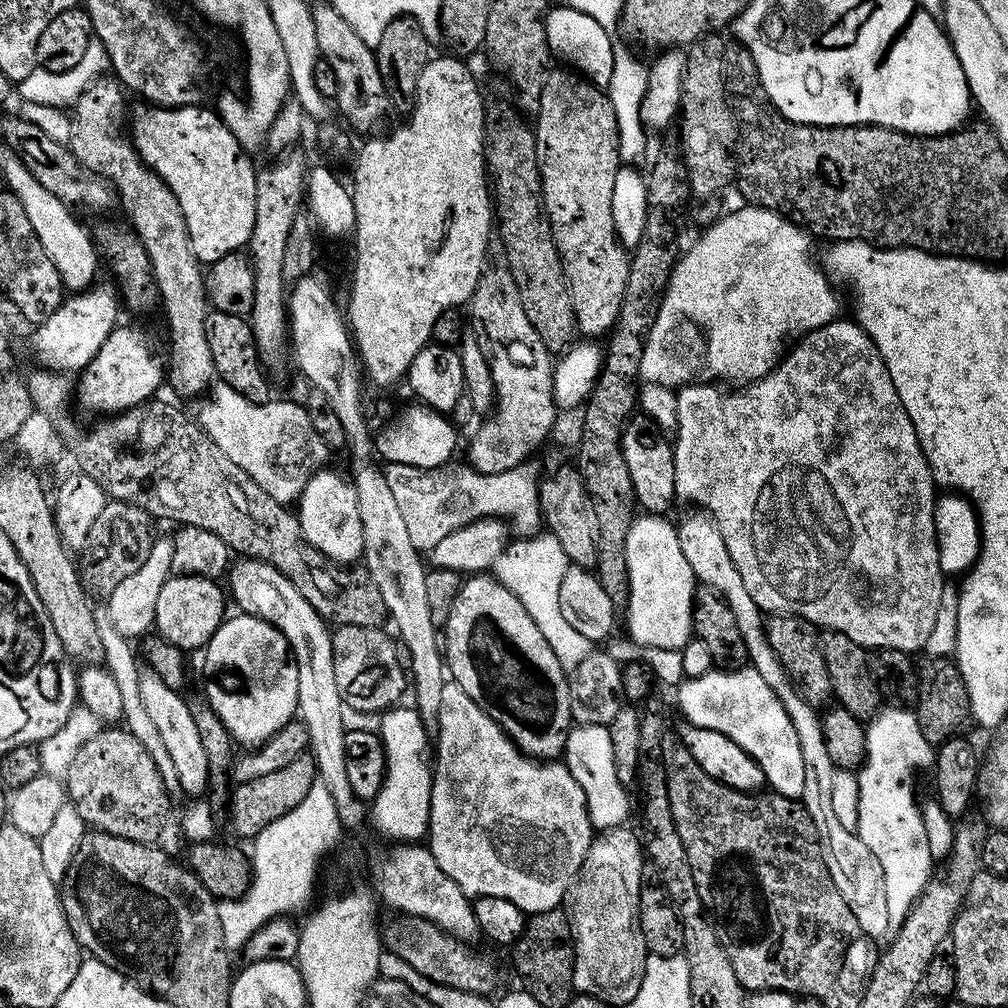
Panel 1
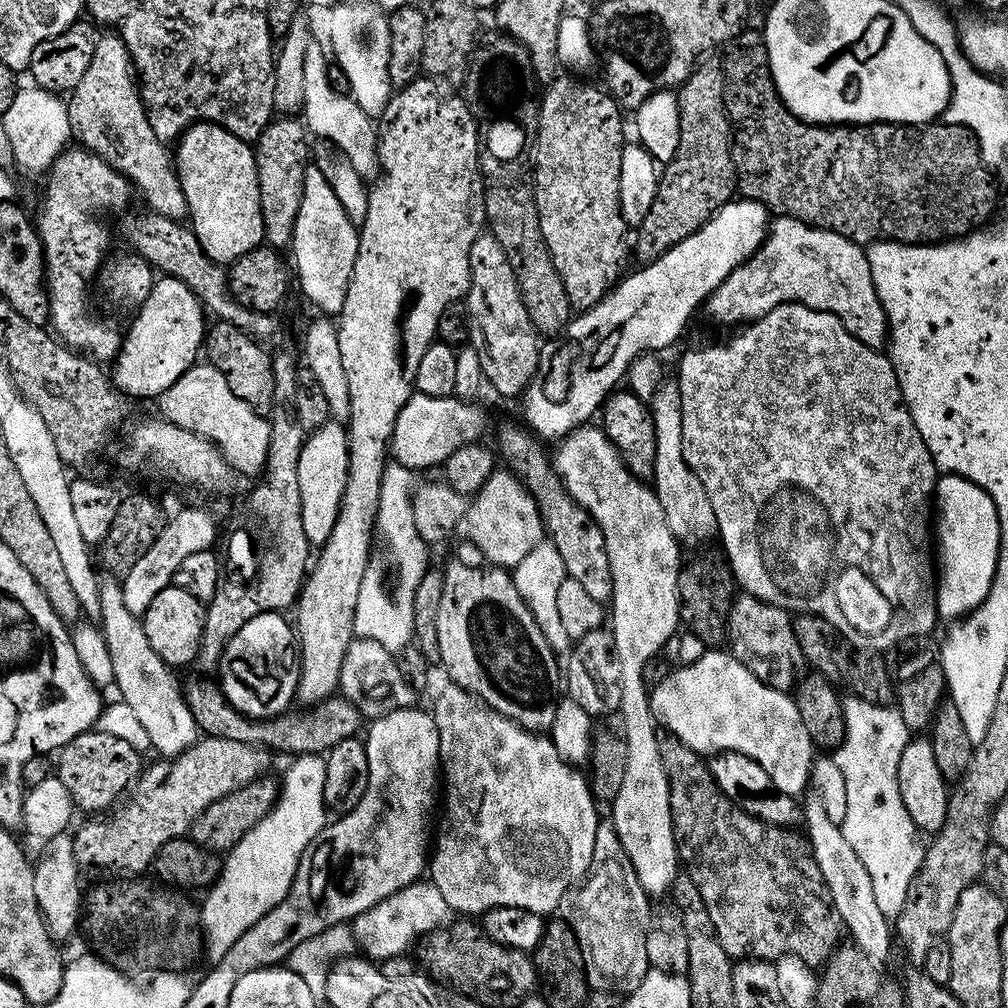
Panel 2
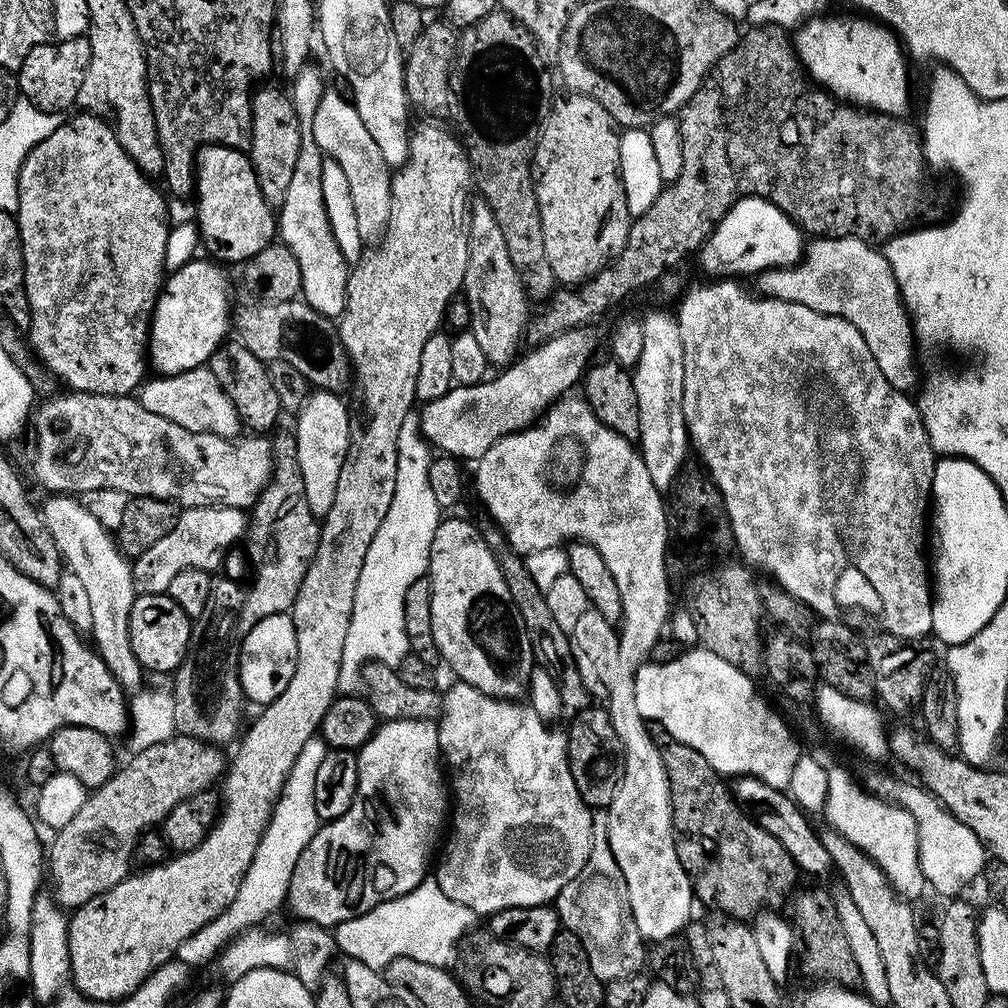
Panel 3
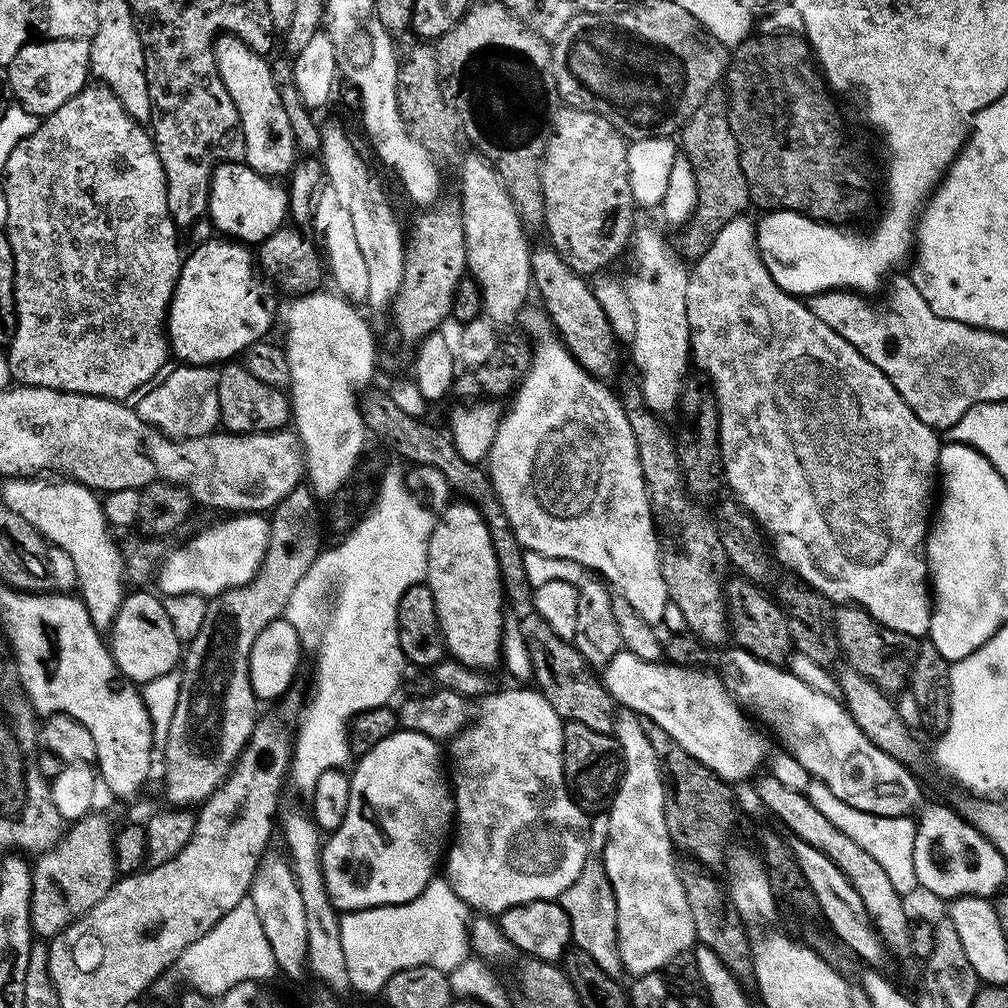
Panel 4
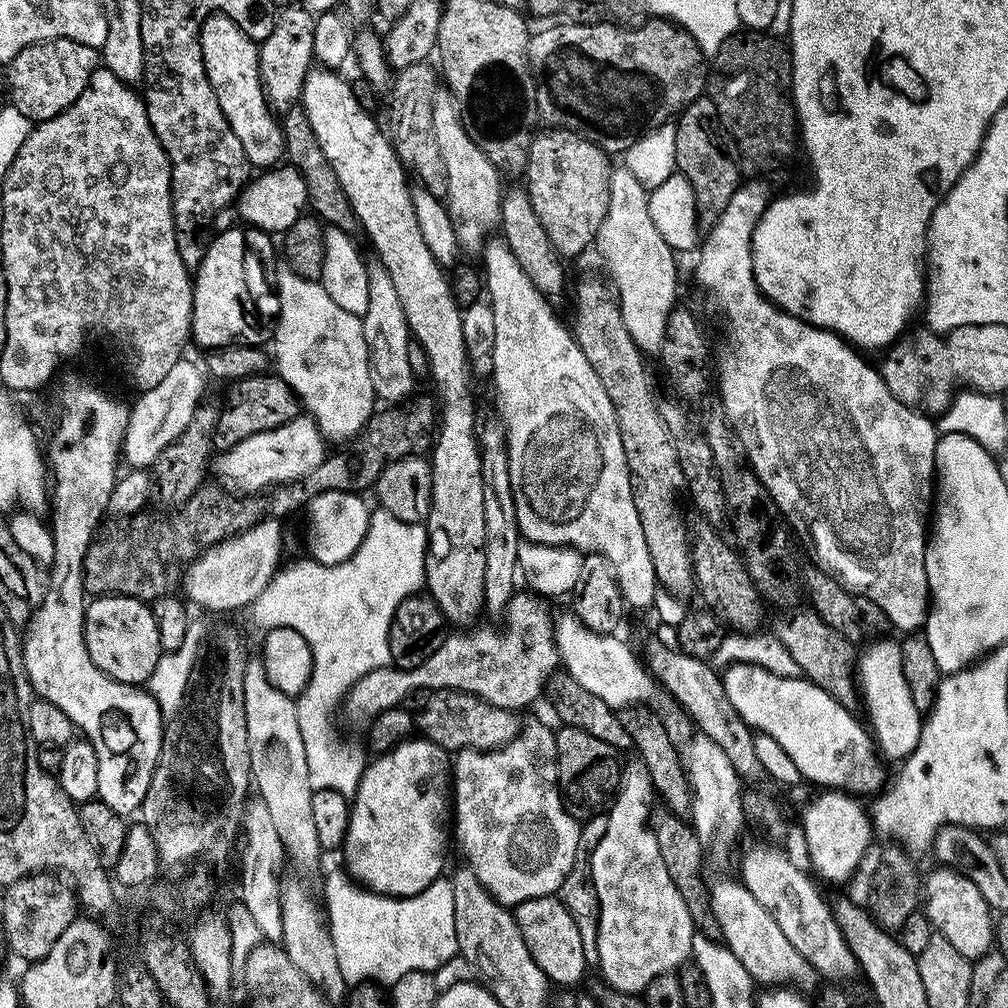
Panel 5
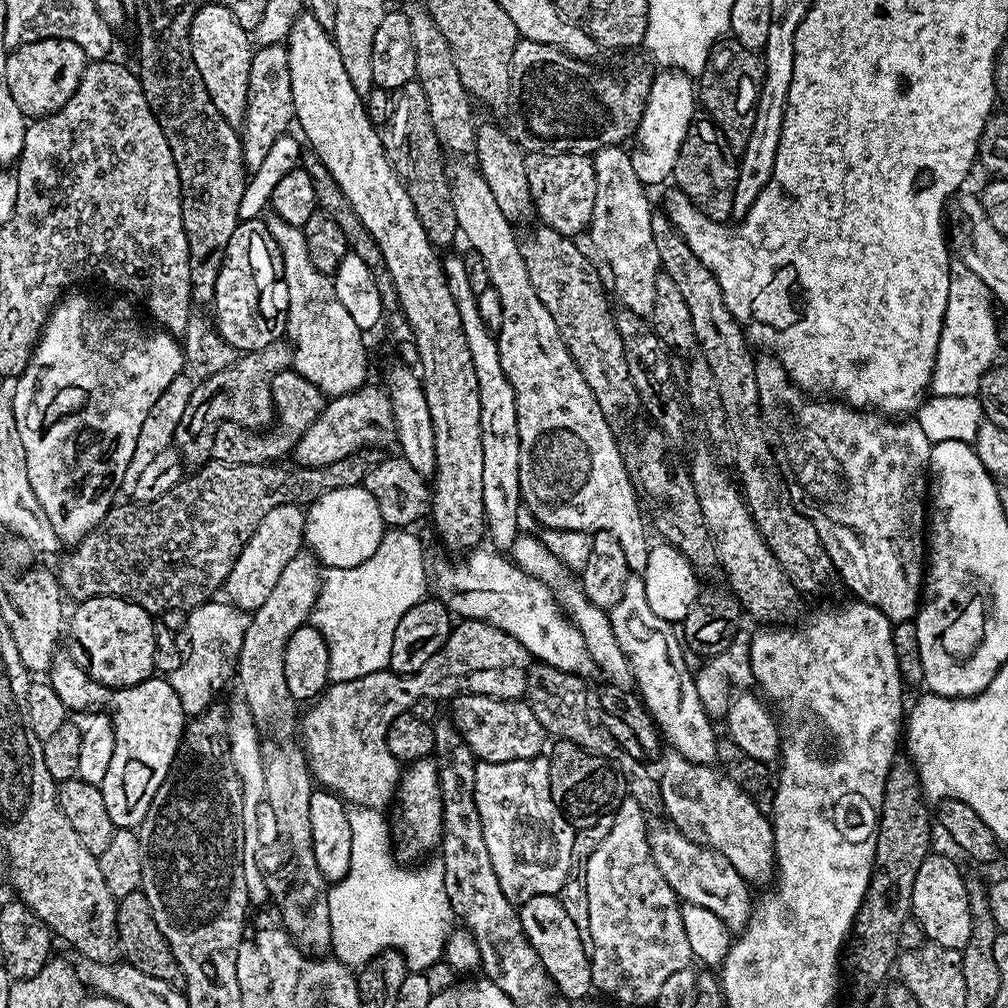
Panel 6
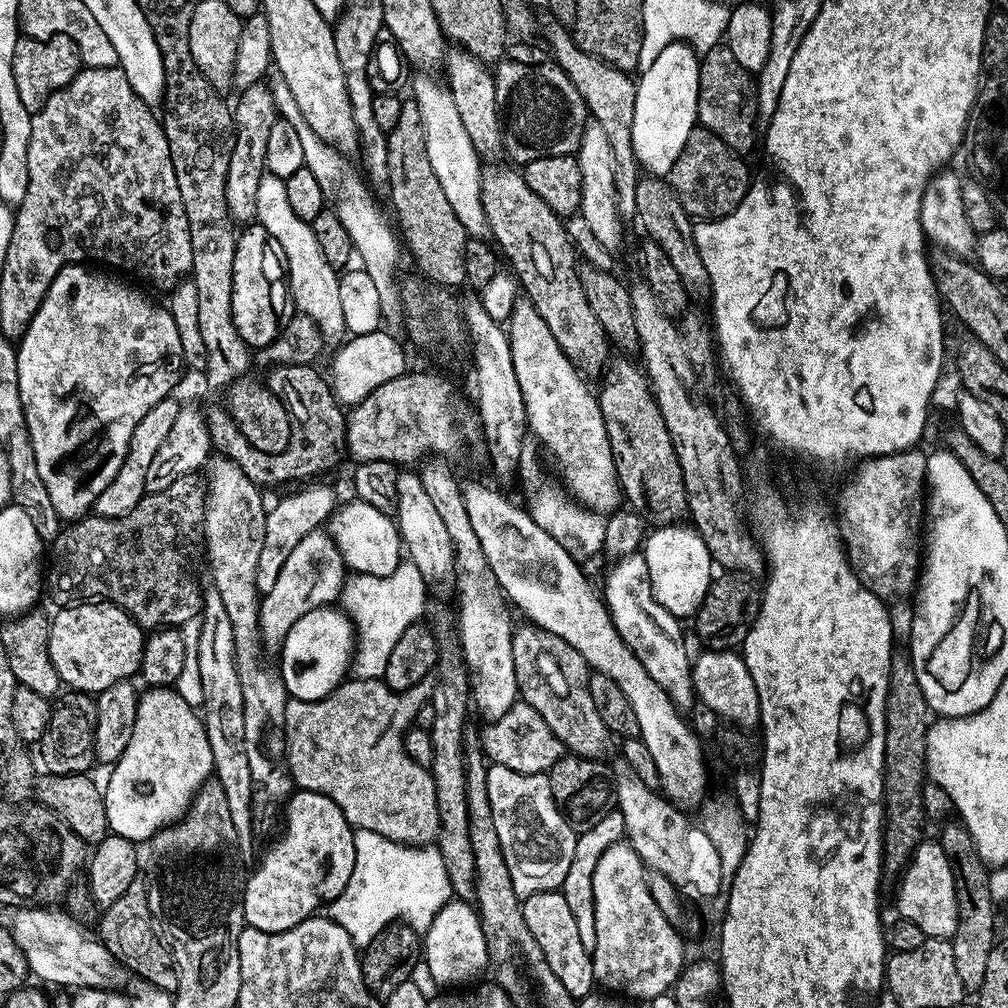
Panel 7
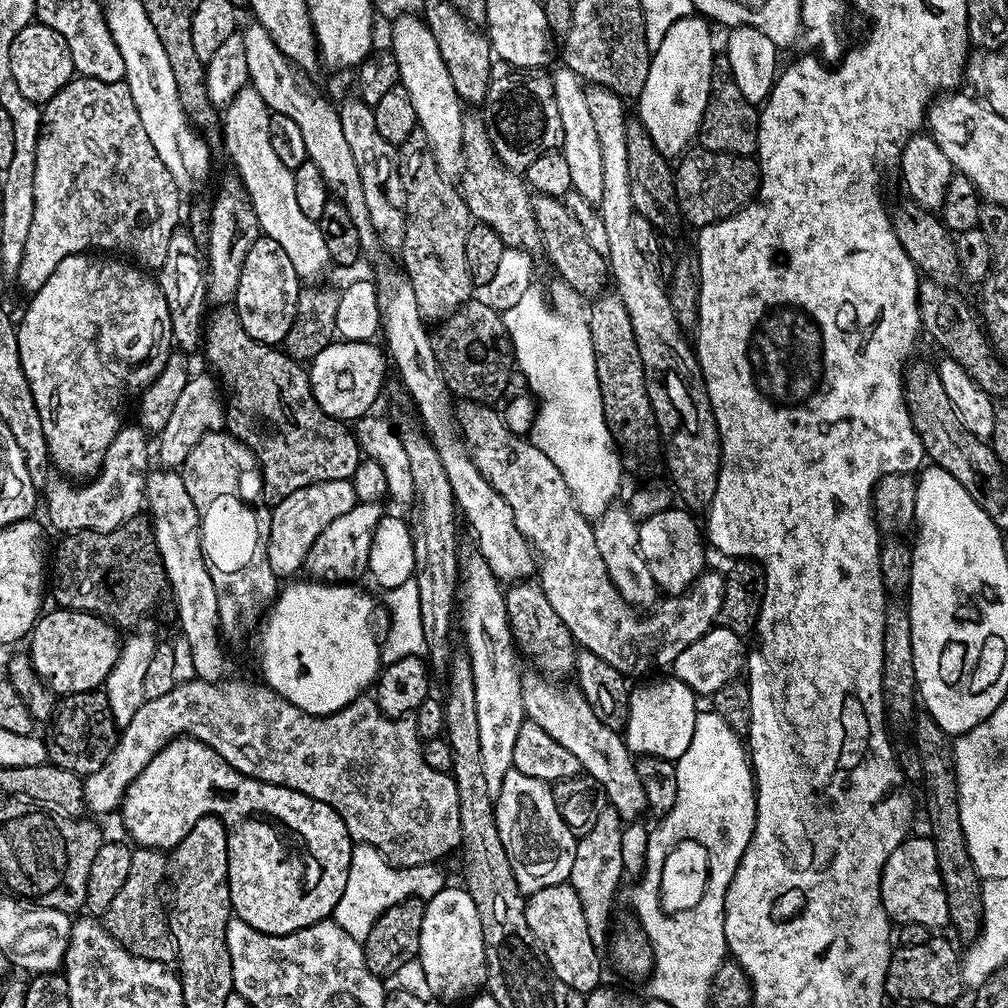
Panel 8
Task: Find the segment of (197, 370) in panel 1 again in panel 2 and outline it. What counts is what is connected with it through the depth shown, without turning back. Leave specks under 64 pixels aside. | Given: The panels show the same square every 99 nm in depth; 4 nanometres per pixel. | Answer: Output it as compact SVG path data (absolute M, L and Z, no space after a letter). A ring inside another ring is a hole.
M104 35L96 41L94 58L90 58L90 67L87 68L86 74L82 74L82 82L78 82L78 86L72 89L66 100L72 131L71 139L87 152L102 158L115 172L125 176L129 185L135 191L136 188L140 191L141 198L145 200L143 203L149 209L173 218L187 217L186 194L182 194L173 153L160 141L158 134L154 134L154 126L150 126L140 97L140 85L132 66L132 59L128 57L128 51L120 36Z

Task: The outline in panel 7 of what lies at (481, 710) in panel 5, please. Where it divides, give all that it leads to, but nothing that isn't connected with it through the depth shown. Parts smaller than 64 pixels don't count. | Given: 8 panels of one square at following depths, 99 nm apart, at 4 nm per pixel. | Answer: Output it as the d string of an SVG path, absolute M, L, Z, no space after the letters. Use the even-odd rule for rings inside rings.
M517 702L506 710L498 719L485 723L484 732L479 733L480 747L492 764L501 764L510 770L518 770L522 774L545 774L551 772L554 762L565 755L566 749L556 732L542 722L542 714L534 710L534 706Z

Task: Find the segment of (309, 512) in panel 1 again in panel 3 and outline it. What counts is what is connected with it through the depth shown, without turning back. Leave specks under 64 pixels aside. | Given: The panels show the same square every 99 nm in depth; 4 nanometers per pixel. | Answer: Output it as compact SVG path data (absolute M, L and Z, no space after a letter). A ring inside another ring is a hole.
M313 391L306 403L297 413L296 449L298 450L298 466L302 470L302 483L306 486L306 502L310 502L310 510L323 518L334 503L334 489L338 486L338 474L342 470L342 462L348 449L348 434L352 421L348 410L339 395L326 391Z

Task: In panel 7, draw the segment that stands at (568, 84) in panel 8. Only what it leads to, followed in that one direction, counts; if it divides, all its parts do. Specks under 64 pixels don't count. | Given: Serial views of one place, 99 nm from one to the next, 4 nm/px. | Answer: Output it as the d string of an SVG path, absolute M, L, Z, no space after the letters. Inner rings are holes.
M593 119L585 121L583 136L580 139L578 159L578 186L580 182L580 217L588 224L592 234L600 245L610 254L619 255L624 246L624 222L617 214L616 180L614 150L611 149L610 140L598 122Z

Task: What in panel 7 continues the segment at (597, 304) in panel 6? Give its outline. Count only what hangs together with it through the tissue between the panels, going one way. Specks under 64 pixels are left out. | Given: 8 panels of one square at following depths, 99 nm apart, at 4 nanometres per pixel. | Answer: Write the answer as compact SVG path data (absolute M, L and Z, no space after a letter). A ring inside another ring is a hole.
M492 164L483 169L480 174L480 208L488 219L488 228L496 239L495 247L506 259L512 263L511 271L518 281L519 287L530 299L531 307L538 310L538 314L550 326L550 334L558 342L558 346L568 355L569 360L576 365L581 373L599 373L610 359L610 341L602 330L598 318L594 318L594 310L590 310L590 302L586 302L586 294L580 285L578 275L578 253L573 242L568 237L565 221L556 217L556 212L547 204L544 196L539 196L530 190L519 171L507 168L504 164Z

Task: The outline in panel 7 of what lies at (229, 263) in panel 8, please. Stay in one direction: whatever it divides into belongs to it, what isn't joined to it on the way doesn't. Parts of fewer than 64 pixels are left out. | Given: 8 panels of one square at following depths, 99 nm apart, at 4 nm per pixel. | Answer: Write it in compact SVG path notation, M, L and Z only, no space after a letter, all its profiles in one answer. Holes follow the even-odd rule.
M267 83L252 84L248 88L243 89L239 95L240 101L237 102L236 108L234 104L234 143L232 145L232 161L228 167L228 185L226 186L226 194L229 197L228 215L236 222L240 222L240 220L252 222L256 220L256 203L258 202L258 190L256 187L260 185L260 178L266 172L264 160L268 150L268 143L270 142L270 126L278 123L278 113L276 111L276 103L272 98L271 89Z

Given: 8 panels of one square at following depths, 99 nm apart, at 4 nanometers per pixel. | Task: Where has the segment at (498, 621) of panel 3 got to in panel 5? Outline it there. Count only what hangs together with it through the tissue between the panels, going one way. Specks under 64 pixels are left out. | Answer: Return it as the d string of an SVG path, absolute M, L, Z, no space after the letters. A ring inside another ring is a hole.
M316 66L309 71L300 92L300 100L310 120L311 129L322 148L323 154L334 168L346 198L352 203L353 214L359 220L359 227L372 239L379 263L390 274L394 290L402 302L406 314L408 331L411 339L420 344L427 360L427 375L432 375L436 383L435 403L438 405L438 427L435 429L434 443L430 449L432 465L432 505L426 521L428 547L425 554L426 590L438 602L445 621L452 626L468 626L484 608L484 583L486 582L486 518L482 514L482 462L478 443L478 420L476 424L476 400L472 397L472 368L463 342L461 316L462 309L457 304L449 277L445 269L430 252L422 238L421 227L412 201L413 189L408 189L409 177L406 169L396 157L392 141L380 133L376 125L376 116L358 106L354 98L351 83L340 77L339 71L328 67Z

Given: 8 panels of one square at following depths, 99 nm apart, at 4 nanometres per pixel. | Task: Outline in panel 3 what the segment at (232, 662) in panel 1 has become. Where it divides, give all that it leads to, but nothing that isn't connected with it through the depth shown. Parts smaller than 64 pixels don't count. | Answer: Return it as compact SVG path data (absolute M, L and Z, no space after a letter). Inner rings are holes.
M275 613L264 617L244 636L238 649L240 658L240 685L245 697L256 706L274 702L286 686L290 686L290 677L294 674L294 666L298 658L298 638L294 630L291 615Z

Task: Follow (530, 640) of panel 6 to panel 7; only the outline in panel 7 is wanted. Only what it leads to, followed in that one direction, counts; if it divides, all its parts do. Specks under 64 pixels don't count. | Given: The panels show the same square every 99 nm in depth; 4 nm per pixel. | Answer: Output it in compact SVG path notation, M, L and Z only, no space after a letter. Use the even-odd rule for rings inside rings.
M412 470L400 472L398 478L398 498L394 519L399 528L406 556L428 582L440 584L443 580L451 581L456 566L456 551L452 548L450 534L446 531L446 522L442 522L434 502L426 494L426 486L422 486L419 475Z

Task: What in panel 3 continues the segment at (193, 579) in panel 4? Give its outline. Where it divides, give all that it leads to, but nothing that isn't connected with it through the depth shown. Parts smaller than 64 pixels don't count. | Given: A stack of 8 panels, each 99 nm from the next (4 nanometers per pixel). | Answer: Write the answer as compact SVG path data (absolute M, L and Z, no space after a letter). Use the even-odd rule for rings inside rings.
M185 508L176 517L176 525L158 539L145 553L131 561L132 581L137 593L167 593L170 582L187 568L200 568L211 573L224 560L228 547L246 532L246 516L239 508Z

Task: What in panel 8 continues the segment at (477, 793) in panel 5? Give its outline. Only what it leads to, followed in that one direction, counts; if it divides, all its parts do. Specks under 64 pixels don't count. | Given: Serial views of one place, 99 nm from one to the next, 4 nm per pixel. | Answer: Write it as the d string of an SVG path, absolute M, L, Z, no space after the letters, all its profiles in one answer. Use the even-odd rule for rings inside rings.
M511 768L502 778L502 790L494 798L496 825L506 846L506 858L514 870L520 891L531 894L546 886L563 884L572 875L576 857L576 833L566 826L552 797L552 788L530 774Z

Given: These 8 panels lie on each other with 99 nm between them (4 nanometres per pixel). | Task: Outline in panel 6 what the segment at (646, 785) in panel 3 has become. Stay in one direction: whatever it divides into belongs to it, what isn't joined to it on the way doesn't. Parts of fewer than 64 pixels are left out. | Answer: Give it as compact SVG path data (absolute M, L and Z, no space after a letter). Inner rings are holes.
M625 798L620 803L611 815L610 834L606 834L606 838L598 842L594 854L588 856L584 877L586 906L590 906L590 938L594 938L594 946L590 949L593 989L597 993L605 992L620 1004L652 1006L666 978L677 970L689 967L694 957L690 950L690 938L686 938L686 930L682 926L681 901L666 878L662 878L662 870L658 870L654 862L648 845L650 823L644 816L647 816L646 810L637 800Z

